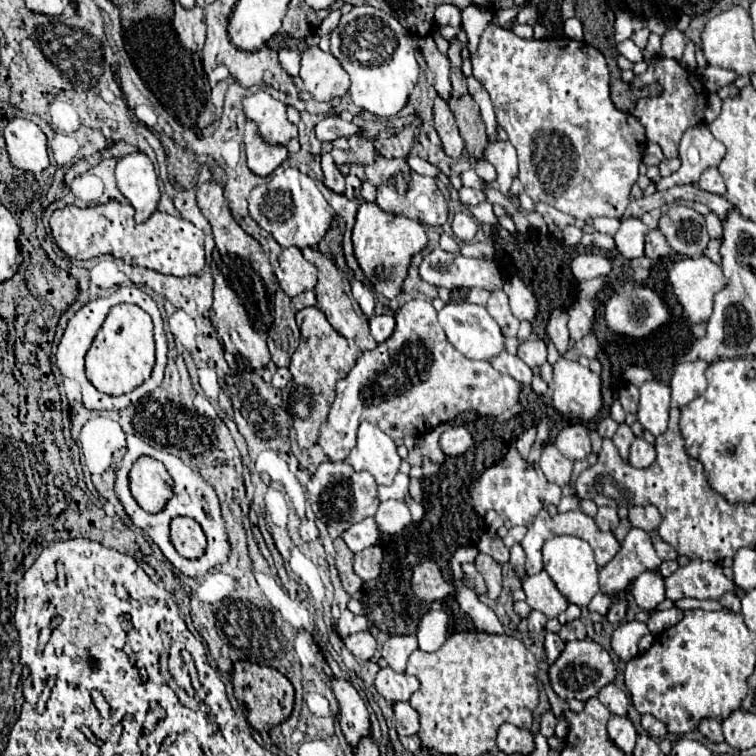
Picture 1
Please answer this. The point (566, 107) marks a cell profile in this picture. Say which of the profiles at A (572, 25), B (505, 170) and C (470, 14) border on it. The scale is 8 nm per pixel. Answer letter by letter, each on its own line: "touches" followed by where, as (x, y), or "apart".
A: touches (574, 39)
B: touches (516, 154)
C: touches (479, 38)

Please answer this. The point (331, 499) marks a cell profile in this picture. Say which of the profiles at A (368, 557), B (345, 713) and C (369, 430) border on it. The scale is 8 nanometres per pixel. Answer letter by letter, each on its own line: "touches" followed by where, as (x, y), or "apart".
A: apart
B: apart
C: touches (362, 470)

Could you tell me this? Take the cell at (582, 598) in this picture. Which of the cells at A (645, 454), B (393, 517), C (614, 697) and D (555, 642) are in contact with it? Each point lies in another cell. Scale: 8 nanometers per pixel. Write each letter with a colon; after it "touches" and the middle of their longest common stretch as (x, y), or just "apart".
A: apart
B: apart
C: apart
D: apart

